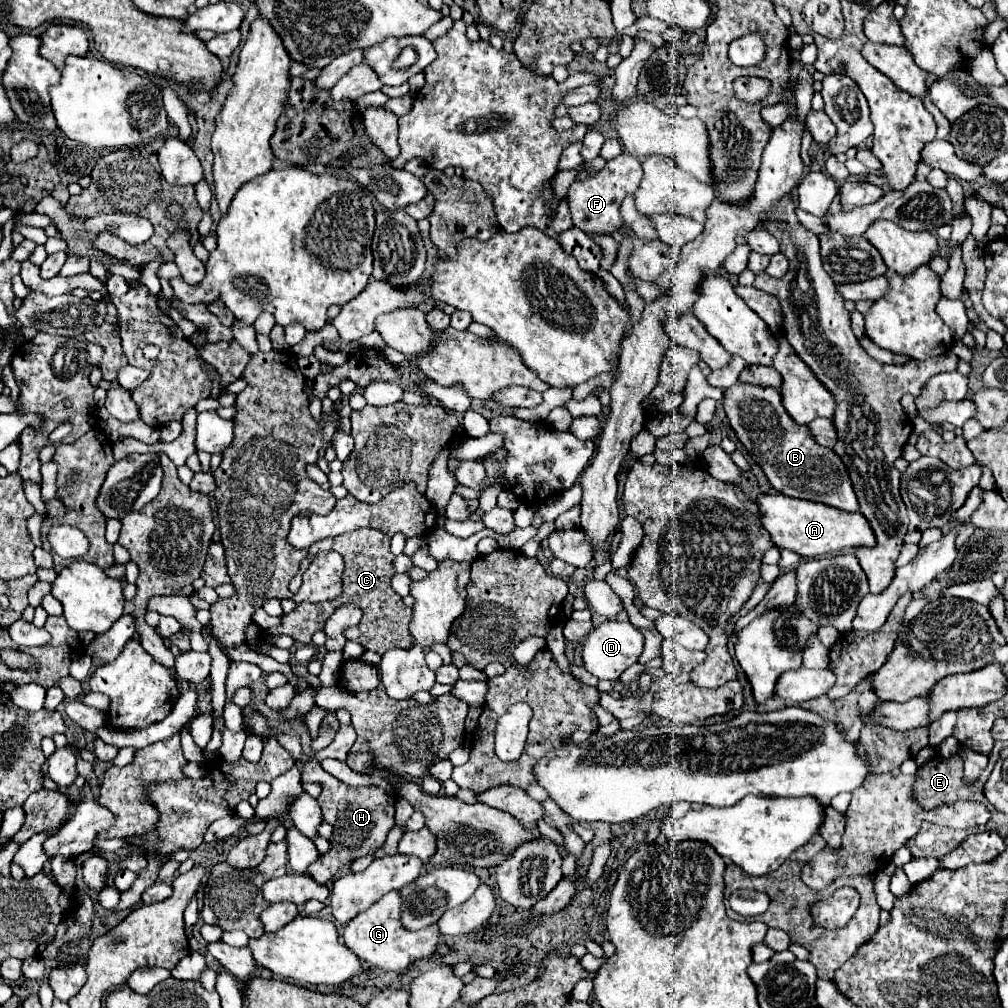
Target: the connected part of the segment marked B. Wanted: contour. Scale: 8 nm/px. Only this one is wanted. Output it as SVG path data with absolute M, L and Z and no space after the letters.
M737 381L733 387L723 391L723 409L737 439L763 469L769 485L777 493L825 503L843 511L859 511L843 461L833 453L833 449L817 445L805 425L793 423L781 405L781 393L777 389Z

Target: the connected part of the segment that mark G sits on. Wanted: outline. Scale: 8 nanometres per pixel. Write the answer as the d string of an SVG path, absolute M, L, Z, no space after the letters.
M397 891L387 893L385 897L375 901L369 909L359 913L357 917L353 917L353 921L349 921L345 925L345 931L343 931L345 945L359 959L369 961L371 965L381 967L385 971L397 971L397 973L403 973L409 963L429 957L437 945L437 937L439 937L437 925L425 927L421 931L407 931L407 929L403 929L403 925L399 921L399 911L401 911L399 893Z

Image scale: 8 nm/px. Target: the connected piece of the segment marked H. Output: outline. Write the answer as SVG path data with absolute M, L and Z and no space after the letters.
M307 763L303 767L303 779L307 781L315 781L321 785L321 795L317 797L319 805L321 805L321 817L325 823L333 825L333 837L329 839L331 849L327 853L323 853L311 867L309 867L309 875L317 881L317 883L327 883L341 867L349 865L351 861L355 861L357 857L365 857L375 853L383 843L387 833L391 831L393 823L393 813L395 813L395 797L391 793L387 793L381 787L351 787L341 783L339 779L331 777L327 771L323 771L321 765L317 763Z

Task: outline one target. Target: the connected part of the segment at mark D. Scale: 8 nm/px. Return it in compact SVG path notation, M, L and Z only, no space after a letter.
M603 621L583 641L581 659L583 659L583 667L597 679L615 681L621 677L625 669L629 669L639 659L641 651L643 651L643 635L635 625L619 623L619 621Z

